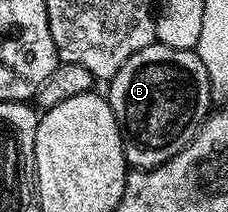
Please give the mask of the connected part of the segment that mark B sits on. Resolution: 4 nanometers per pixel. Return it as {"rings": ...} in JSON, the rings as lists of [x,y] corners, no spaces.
{"rings":[[[156,41],[152,46],[135,52],[135,56],[131,56],[131,60],[127,60],[123,68],[119,68],[119,72],[108,86],[109,107],[115,112],[121,129],[121,141],[125,144],[125,161],[130,167],[139,170],[161,166],[167,160],[171,160],[171,156],[183,152],[183,148],[191,144],[191,140],[211,113],[207,68],[203,68],[203,60],[199,60],[196,50],[167,48]]]}

